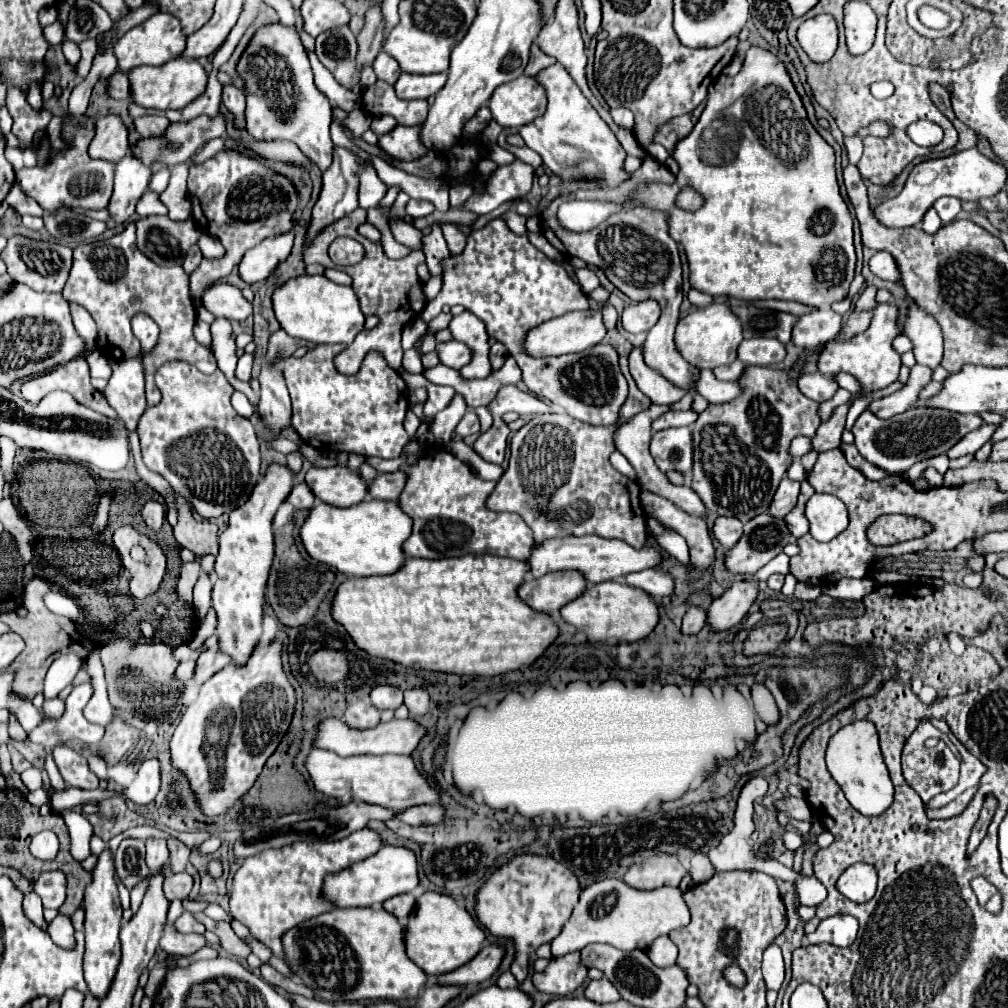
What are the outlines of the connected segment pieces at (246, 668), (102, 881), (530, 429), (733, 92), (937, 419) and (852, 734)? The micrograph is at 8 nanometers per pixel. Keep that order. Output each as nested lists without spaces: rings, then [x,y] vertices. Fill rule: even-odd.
[[[260,642],[244,666],[228,664],[204,682],[198,700],[186,708],[172,740],[172,766],[182,772],[206,816],[226,814],[260,776],[266,760],[286,736],[296,692],[282,668],[284,644]]]
[[[104,850],[98,856],[98,864],[92,872],[92,884],[84,892],[84,904],[86,904],[86,954],[84,954],[84,978],[88,984],[88,992],[102,1000],[108,994],[108,988],[112,984],[112,976],[116,976],[116,968],[120,964],[120,920],[122,920],[122,906],[118,898],[118,888],[114,882],[114,860],[108,850]]]
[[[568,414],[532,416],[512,436],[512,456],[508,470],[488,498],[494,512],[516,512],[532,530],[534,544],[558,536],[596,534],[602,538],[618,538],[634,548],[648,540],[646,518],[640,504],[640,486],[636,480],[616,472],[608,456],[616,450],[614,426],[606,436],[588,434],[588,424]]]
[[[750,46],[750,50],[746,52],[742,72],[734,78],[720,76],[708,88],[706,108],[704,108],[698,124],[688,134],[688,138],[680,140],[680,144],[676,146],[672,156],[680,164],[680,174],[676,176],[676,184],[667,185],[658,182],[640,184],[636,190],[636,200],[640,200],[640,204],[644,204],[644,206],[664,210],[670,214],[670,236],[678,244],[682,244],[686,250],[686,256],[690,262],[692,288],[696,288],[704,294],[710,294],[710,296],[734,296],[740,300],[760,300],[760,298],[762,300],[768,300],[768,298],[796,300],[796,302],[802,302],[806,306],[816,306],[816,308],[830,306],[832,302],[844,300],[848,296],[848,286],[854,278],[856,254],[854,254],[854,244],[852,244],[852,216],[850,216],[850,210],[848,210],[844,198],[840,196],[840,188],[838,188],[838,180],[836,180],[834,148],[810,124],[810,120],[806,116],[806,108],[800,100],[800,94],[796,92],[788,72],[786,72],[786,66],[780,58],[776,58],[772,52],[768,52],[760,46]],[[682,186],[690,186],[704,198],[704,204],[698,210],[688,212],[688,210],[682,210],[676,206],[676,196],[682,190]]]
[[[926,406],[910,408],[904,414],[892,416],[888,420],[880,420],[872,412],[864,410],[860,418],[854,422],[852,434],[858,452],[868,462],[876,464],[878,468],[890,474],[904,474],[912,464],[920,460],[946,454],[956,442],[960,442],[960,438],[966,432],[976,430],[982,422],[984,420],[976,414],[958,414],[958,412],[948,412],[942,408],[926,408]]]
[[[858,720],[840,728],[828,742],[826,764],[854,810],[860,810],[864,816],[880,816],[890,808],[894,800],[894,786],[888,776],[886,764],[882,762],[878,732],[872,722]]]

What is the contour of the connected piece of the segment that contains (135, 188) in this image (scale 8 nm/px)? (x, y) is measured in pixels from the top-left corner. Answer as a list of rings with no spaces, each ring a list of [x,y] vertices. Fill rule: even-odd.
[[[126,156],[116,164],[114,194],[108,204],[108,214],[112,218],[106,222],[108,228],[122,226],[134,216],[136,202],[146,192],[150,176],[152,176],[150,168],[136,160],[134,156]]]

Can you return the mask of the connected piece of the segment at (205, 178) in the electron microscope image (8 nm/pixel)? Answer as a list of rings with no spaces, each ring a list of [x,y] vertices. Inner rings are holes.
[[[222,150],[206,164],[190,166],[188,192],[194,220],[202,228],[206,226],[208,234],[216,236],[226,250],[222,258],[204,258],[190,274],[190,296],[200,304],[204,290],[218,278],[230,274],[232,268],[240,264],[246,250],[254,248],[264,238],[274,236],[276,228],[282,228],[282,232],[294,230],[292,214],[298,208],[298,192],[288,176],[268,168],[260,156],[250,156],[240,150]]]

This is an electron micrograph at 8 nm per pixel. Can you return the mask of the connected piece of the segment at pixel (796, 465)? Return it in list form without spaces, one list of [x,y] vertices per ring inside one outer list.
[[[795,458],[792,461],[792,464],[789,466],[786,475],[792,480],[797,480],[802,482],[807,479],[808,475],[801,463],[800,458]]]

